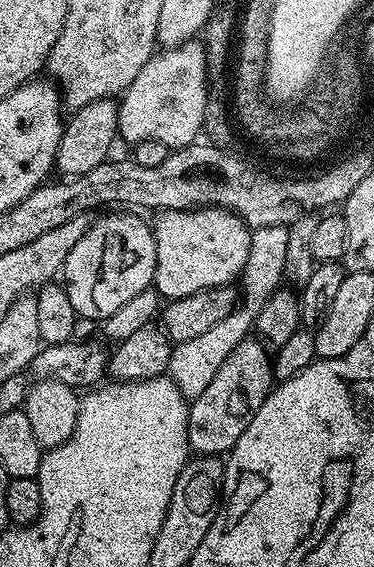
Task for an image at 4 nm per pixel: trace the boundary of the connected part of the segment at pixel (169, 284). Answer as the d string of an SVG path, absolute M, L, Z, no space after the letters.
M217 207L167 209L152 221L156 243L153 288L166 299L187 297L201 289L214 289L241 278L248 259L251 228L233 211Z

